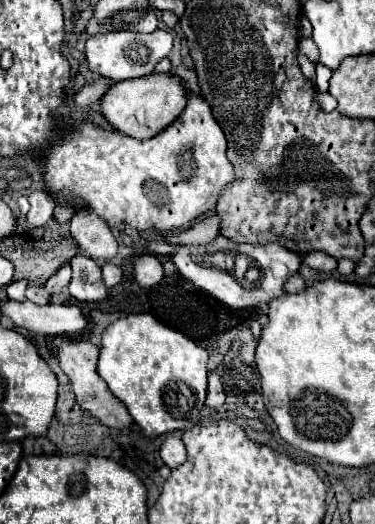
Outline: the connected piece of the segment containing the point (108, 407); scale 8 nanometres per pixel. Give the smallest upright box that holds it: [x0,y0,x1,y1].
[60,339,132,429]

